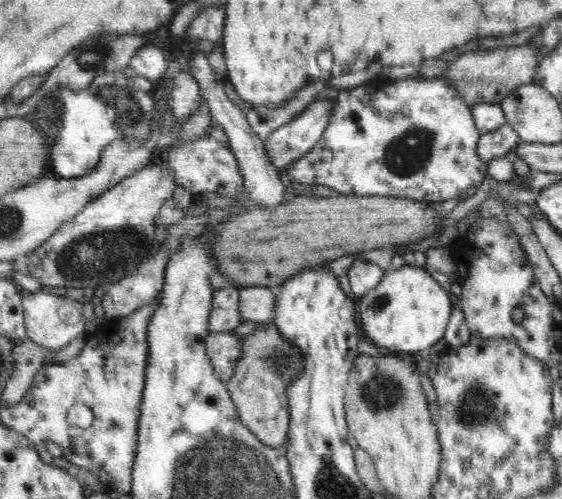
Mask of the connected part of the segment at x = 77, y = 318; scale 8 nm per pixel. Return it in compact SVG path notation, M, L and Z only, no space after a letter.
M39 289L35 293L25 293L22 297L23 310L25 311L24 324L26 325L27 339L31 339L37 345L53 351L65 347L77 336L85 335L85 315L83 315L84 303L59 294L50 294Z

